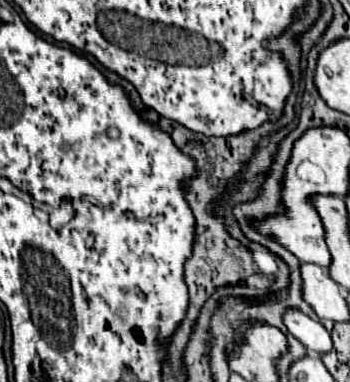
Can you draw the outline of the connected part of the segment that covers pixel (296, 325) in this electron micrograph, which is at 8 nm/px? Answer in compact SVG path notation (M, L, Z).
M289 309L285 313L283 321L285 321L289 333L293 337L297 337L311 353L323 355L323 353L329 353L333 349L331 335L327 333L327 329L319 321L309 319L307 315L303 315L297 309Z

